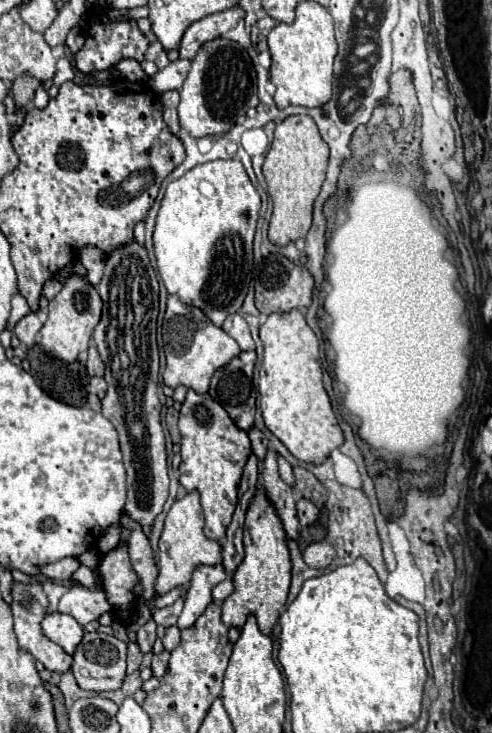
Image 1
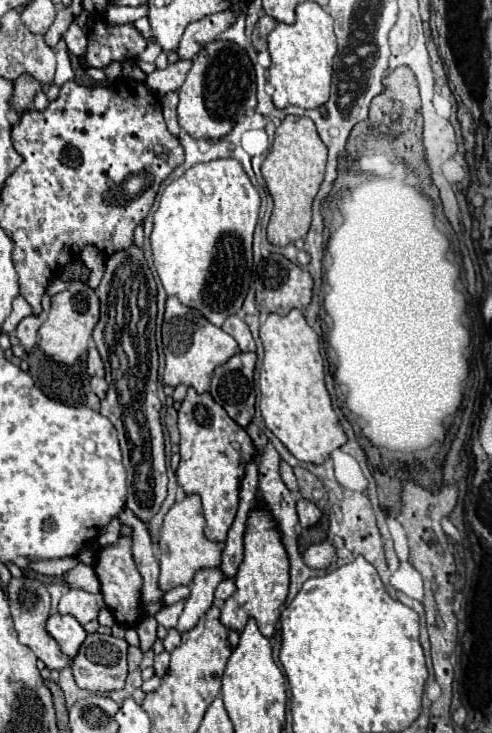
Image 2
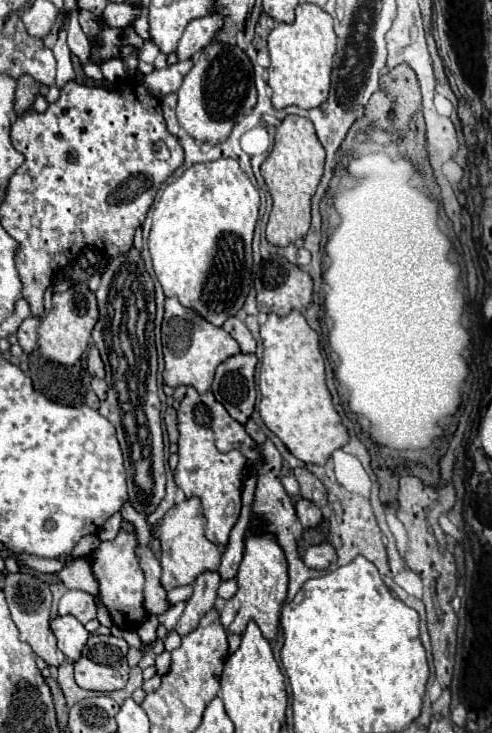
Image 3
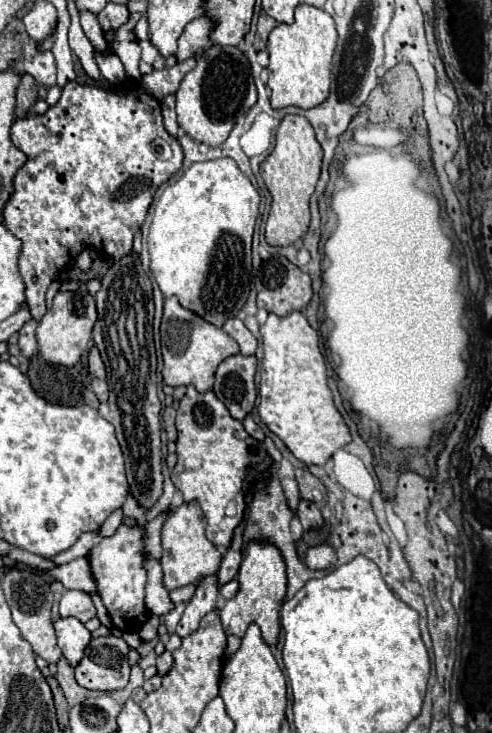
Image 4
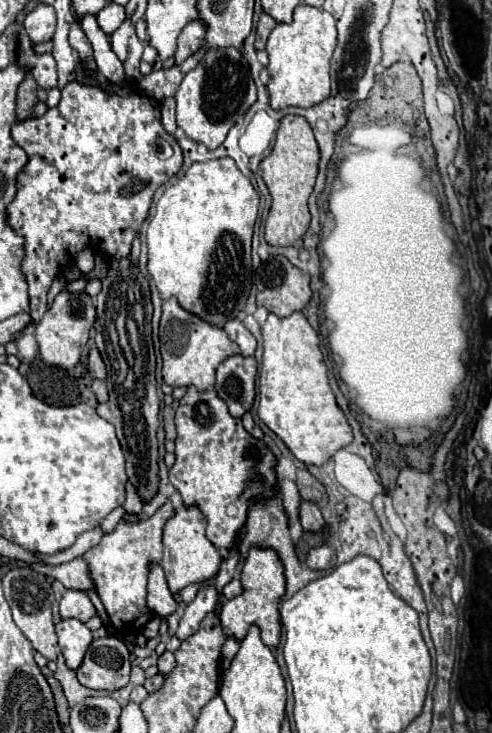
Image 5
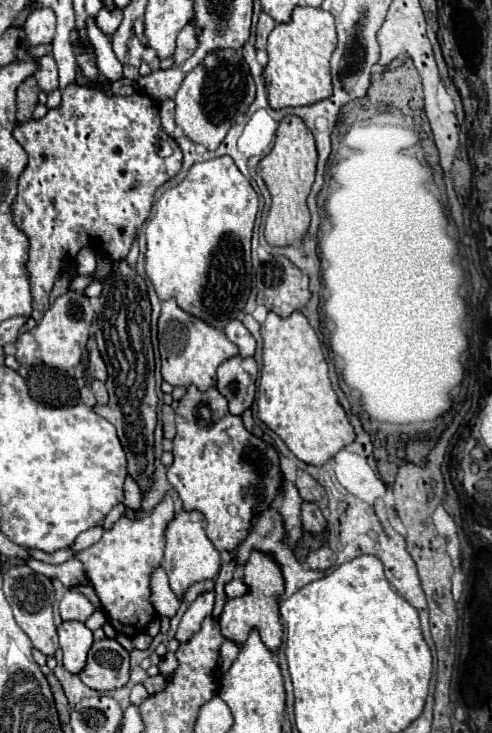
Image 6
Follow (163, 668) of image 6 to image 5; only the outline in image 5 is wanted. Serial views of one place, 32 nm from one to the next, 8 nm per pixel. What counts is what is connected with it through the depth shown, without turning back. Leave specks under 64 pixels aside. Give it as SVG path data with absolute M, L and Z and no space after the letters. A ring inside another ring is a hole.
M164 652L162 656L160 656L160 660L158 660L158 670L160 670L160 674L170 674L172 670L174 670L174 666L176 666L176 658L174 658L174 654L172 652Z

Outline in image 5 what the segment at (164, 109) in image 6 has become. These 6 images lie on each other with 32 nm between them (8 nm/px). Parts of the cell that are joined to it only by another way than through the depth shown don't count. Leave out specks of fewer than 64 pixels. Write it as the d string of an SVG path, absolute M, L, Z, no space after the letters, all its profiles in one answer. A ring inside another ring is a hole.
M166 98L162 102L162 126L168 134L176 132L176 114L174 114L174 98Z

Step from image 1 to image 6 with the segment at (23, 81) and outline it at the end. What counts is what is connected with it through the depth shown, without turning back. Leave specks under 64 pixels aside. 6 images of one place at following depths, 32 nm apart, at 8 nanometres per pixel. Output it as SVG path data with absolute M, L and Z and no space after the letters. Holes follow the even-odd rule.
M28 78L18 86L18 112L16 112L18 122L32 120L32 112L38 104L38 92L40 88L34 78Z

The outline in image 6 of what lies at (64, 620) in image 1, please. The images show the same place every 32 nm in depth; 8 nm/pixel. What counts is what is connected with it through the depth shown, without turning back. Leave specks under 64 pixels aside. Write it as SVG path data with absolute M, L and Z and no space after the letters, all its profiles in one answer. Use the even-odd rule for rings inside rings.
M72 620L72 622L62 622L62 626L58 628L58 636L64 654L62 658L64 668L70 674L80 674L86 666L86 656L94 642L92 630L88 630L86 624Z

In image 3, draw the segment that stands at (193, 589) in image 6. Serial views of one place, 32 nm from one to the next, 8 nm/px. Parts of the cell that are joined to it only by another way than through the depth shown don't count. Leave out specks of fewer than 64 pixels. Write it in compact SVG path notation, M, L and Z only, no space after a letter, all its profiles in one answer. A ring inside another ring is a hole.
M190 585L176 587L167 593L168 601L174 605L178 602L187 601L193 593L193 588Z

